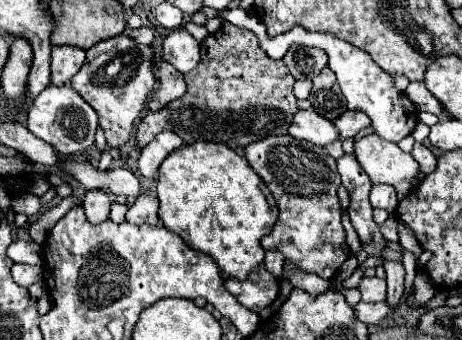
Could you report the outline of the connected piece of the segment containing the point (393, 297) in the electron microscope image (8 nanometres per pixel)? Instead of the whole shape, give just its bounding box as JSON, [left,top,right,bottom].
[385,262,405,308]

